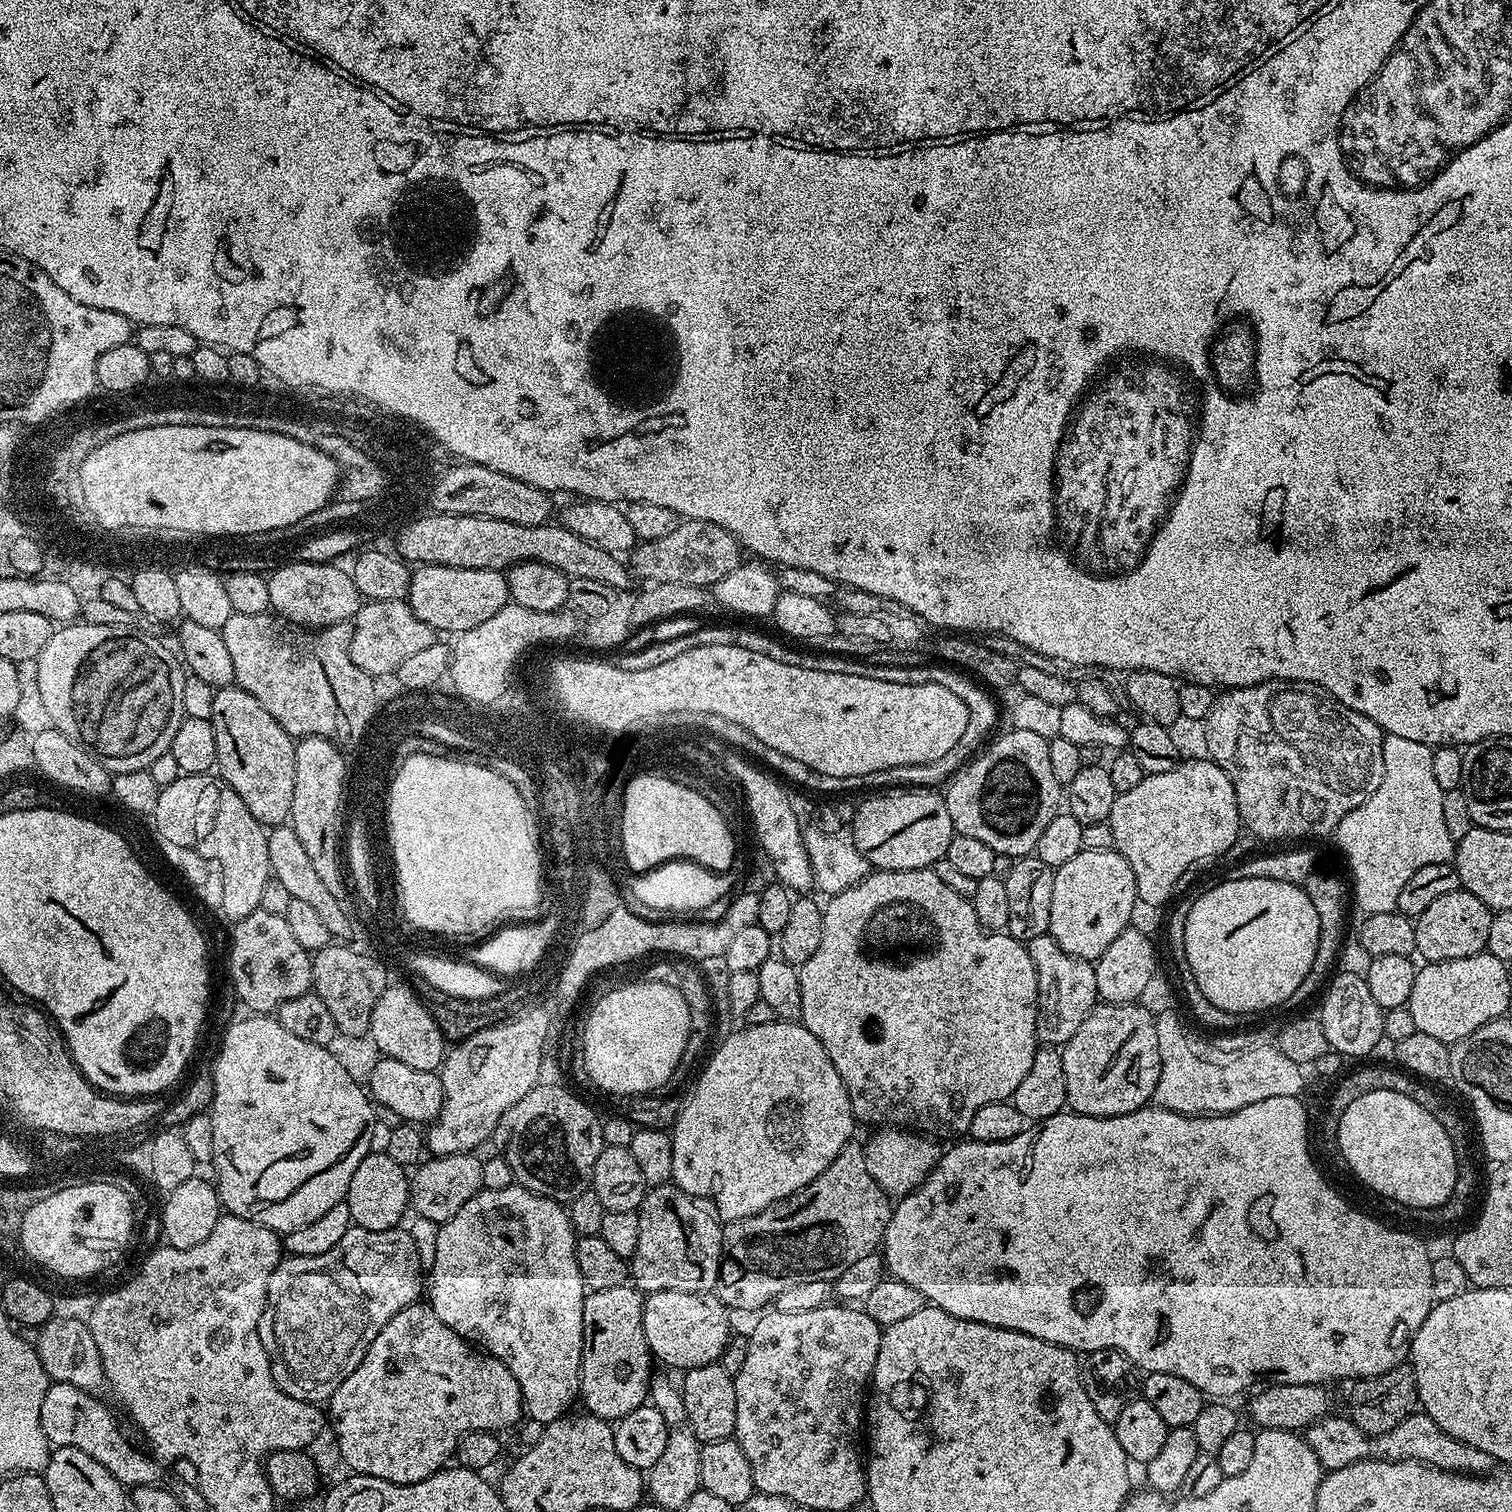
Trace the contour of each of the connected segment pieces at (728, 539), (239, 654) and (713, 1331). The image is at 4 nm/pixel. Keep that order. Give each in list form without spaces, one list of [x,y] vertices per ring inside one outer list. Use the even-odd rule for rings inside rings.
[[[684,520],[663,538],[637,543],[630,553],[630,568],[635,575],[637,572],[642,579],[648,580],[644,582],[682,582],[686,586],[708,590],[722,578],[726,578],[726,574],[740,567],[740,555],[742,549],[730,530],[722,530],[722,526],[714,526],[714,522],[705,520]]]
[[[233,612],[226,622],[226,626],[220,629],[220,633],[226,642],[230,658],[234,662],[236,684],[242,690],[254,694],[254,698],[258,698],[258,702],[262,702],[262,707],[269,712],[270,718],[274,718],[278,722],[278,726],[282,726],[282,730],[286,730],[293,738],[317,736],[318,738],[326,738],[331,744],[343,746],[347,741],[356,740],[356,736],[366,736],[369,731],[368,727],[371,726],[372,719],[376,716],[376,688],[372,685],[375,684],[373,677],[367,676],[362,670],[358,670],[358,666],[354,666],[354,662],[350,658],[348,647],[352,641],[352,633],[347,623],[333,624],[331,628],[309,630],[304,626],[293,626],[288,621],[268,612],[262,614],[238,614]]]
[[[662,1290],[645,1295],[642,1326],[646,1330],[646,1342],[659,1363],[661,1360],[672,1368],[687,1370],[719,1361],[734,1334],[728,1315],[728,1305],[712,1292]]]

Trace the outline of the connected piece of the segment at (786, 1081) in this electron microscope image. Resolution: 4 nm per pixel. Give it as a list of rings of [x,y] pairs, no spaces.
[[[777,1022],[766,1026],[750,1024],[733,1031],[731,1035],[721,1039],[716,1045],[718,1045],[716,1053],[709,1058],[708,1065],[701,1070],[700,1077],[697,1078],[696,1085],[692,1088],[692,1093],[686,1096],[676,1123],[670,1129],[674,1146],[674,1170],[671,1183],[693,1198],[705,1196],[706,1199],[712,1200],[711,1207],[718,1213],[719,1219],[727,1222],[758,1214],[769,1208],[770,1205],[777,1204],[779,1200],[785,1200],[790,1194],[802,1190],[810,1182],[814,1182],[814,1178],[818,1178],[818,1174],[822,1174],[822,1170],[826,1170],[826,1166],[830,1166],[830,1162],[834,1162],[834,1158],[838,1158],[842,1146],[846,1146],[853,1139],[852,1127],[857,1127],[858,1121],[852,1115],[850,1094],[846,1094],[846,1086],[842,1082],[838,1070],[834,1070],[834,1062],[830,1062],[822,1042],[818,1038],[814,1038],[814,1034],[810,1034],[810,1030],[806,1030],[803,1023]]]

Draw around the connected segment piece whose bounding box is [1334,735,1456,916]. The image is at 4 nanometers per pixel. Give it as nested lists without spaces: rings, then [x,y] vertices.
[[[1385,735],[1384,745],[1382,746],[1382,758],[1384,759],[1384,777],[1378,786],[1378,790],[1374,790],[1374,794],[1370,794],[1370,798],[1366,798],[1366,802],[1362,802],[1362,806],[1350,810],[1350,814],[1346,814],[1346,818],[1342,818],[1342,822],[1338,822],[1334,833],[1336,844],[1340,847],[1340,852],[1344,855],[1344,860],[1348,863],[1349,870],[1352,871],[1352,888],[1350,884],[1351,895],[1352,892],[1356,895],[1356,904],[1361,908],[1361,913],[1369,916],[1396,911],[1398,894],[1402,894],[1402,886],[1406,886],[1406,882],[1410,882],[1410,877],[1417,870],[1422,870],[1422,866],[1447,864],[1456,855],[1456,844],[1450,838],[1450,833],[1446,830],[1446,822],[1442,819],[1442,798],[1445,792],[1438,786],[1438,781],[1434,778],[1434,769],[1430,766],[1430,762],[1432,761],[1432,748],[1422,742],[1414,742],[1410,738]]]

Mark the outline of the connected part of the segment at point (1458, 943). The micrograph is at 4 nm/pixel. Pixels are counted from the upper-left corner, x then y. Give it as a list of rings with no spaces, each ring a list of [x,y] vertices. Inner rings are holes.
[[[1466,891],[1442,894],[1422,910],[1420,916],[1415,917],[1414,942],[1416,943],[1415,955],[1421,956],[1421,961],[1437,964],[1443,960],[1457,960],[1470,958],[1485,951],[1490,938],[1490,922],[1493,911],[1474,898],[1474,894]]]

